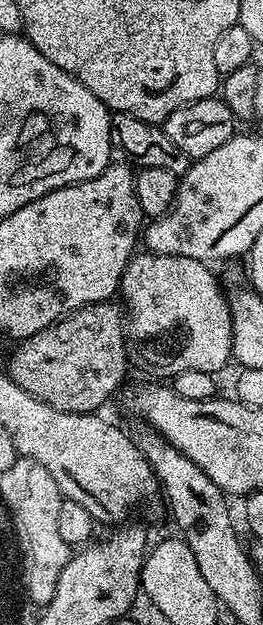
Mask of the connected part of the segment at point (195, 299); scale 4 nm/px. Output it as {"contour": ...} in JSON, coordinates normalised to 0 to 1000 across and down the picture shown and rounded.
{"contour":[[[551,400],[529,402],[521,406],[498,410],[494,418],[487,419],[487,426],[471,432],[471,438],[464,440],[464,451],[456,456],[456,475],[464,474],[460,485],[471,488],[471,523],[479,528],[479,568],[487,571],[490,581],[498,584],[510,582],[517,587],[529,589],[540,595],[559,595],[559,603],[570,605],[631,605],[616,602],[635,602],[635,605],[658,605],[665,602],[681,602],[684,598],[700,598],[715,592],[760,592],[764,595],[791,595],[802,598],[829,598],[829,594],[840,592],[844,587],[856,586],[859,581],[878,581],[882,576],[882,502],[875,501],[875,483],[863,474],[863,469],[852,466],[844,467],[844,461],[829,456],[829,448],[814,443],[814,435],[795,421],[779,416],[749,416],[745,413],[700,413],[696,410],[643,410],[639,406],[593,406],[589,403],[559,403]]]}

